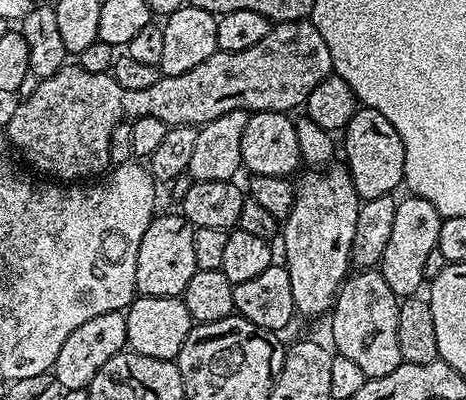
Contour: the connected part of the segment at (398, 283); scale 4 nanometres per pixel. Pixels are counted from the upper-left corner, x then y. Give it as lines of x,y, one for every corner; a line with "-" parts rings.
406,196
396,208
396,216
392,219
392,233
388,244
384,247
384,256
380,269
384,280
388,280
388,288
398,299
408,298
419,293
418,290
427,281
424,276
424,263
433,250
438,249
438,237
442,227
442,214
428,204
428,200

